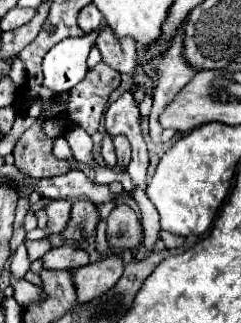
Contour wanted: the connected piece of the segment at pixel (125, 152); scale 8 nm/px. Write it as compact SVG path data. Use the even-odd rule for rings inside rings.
M119 135L119 137L113 137L113 143L115 143L115 151L117 151L117 163L119 163L119 169L127 169L129 161L131 161L131 147L129 147L129 141L127 137Z

